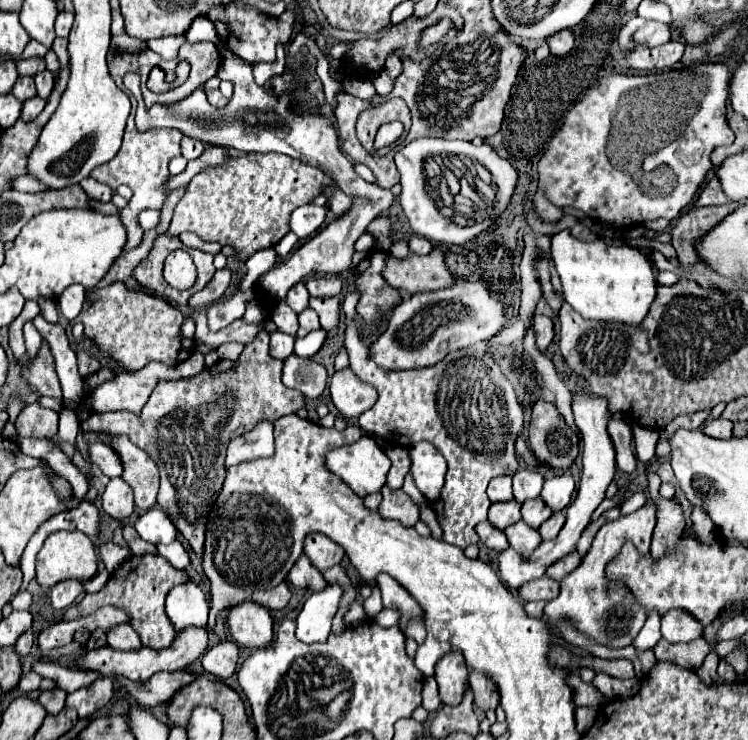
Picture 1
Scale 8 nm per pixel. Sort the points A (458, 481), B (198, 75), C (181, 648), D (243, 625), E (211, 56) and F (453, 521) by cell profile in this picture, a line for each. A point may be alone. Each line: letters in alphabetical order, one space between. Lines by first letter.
A F
B E
C
D

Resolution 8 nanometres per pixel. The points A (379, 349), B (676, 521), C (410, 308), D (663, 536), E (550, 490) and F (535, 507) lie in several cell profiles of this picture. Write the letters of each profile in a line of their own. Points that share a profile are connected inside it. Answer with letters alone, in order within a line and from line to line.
A C
B D
E
F

